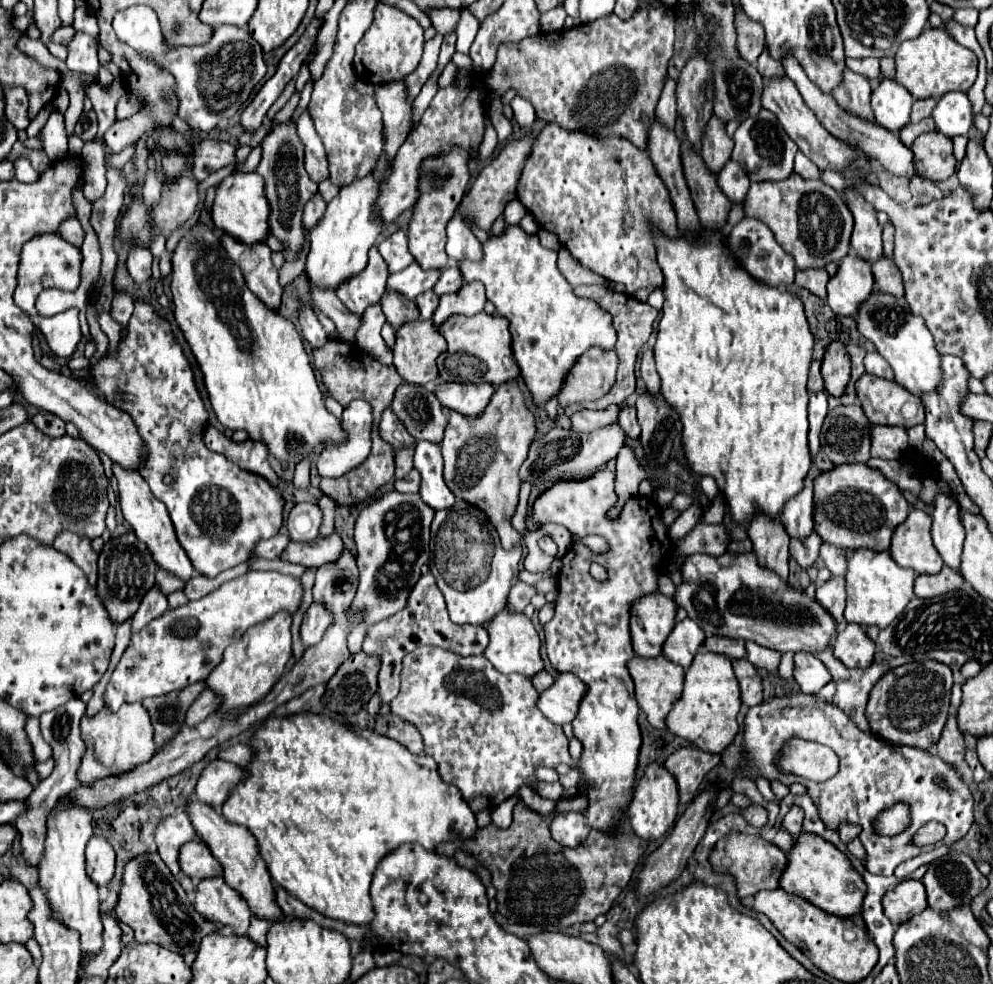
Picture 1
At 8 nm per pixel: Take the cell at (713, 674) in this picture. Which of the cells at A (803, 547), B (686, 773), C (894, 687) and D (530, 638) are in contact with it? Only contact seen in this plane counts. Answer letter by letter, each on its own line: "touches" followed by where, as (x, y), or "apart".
A: apart
B: touches (703, 750)
C: apart
D: apart

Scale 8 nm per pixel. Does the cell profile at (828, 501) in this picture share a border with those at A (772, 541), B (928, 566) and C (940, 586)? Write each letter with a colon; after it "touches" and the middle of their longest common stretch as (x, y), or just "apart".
A: apart
B: touches (896, 526)
C: apart

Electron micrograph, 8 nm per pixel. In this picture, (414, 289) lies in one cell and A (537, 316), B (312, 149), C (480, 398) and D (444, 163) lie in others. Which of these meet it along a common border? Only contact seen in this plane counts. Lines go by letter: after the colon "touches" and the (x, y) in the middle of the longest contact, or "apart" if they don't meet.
A: apart
B: apart
C: apart
D: touches (428, 268)

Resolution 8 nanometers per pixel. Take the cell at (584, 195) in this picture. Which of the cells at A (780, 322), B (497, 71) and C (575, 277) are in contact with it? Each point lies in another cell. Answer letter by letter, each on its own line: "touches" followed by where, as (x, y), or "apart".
A: touches (656, 250)
B: touches (597, 136)
C: touches (585, 266)

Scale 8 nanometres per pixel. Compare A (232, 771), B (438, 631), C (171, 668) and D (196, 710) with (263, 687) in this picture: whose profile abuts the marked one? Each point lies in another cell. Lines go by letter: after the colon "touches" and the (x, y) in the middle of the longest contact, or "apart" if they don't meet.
A: apart
B: apart
C: touches (244, 635)
D: touches (214, 697)

